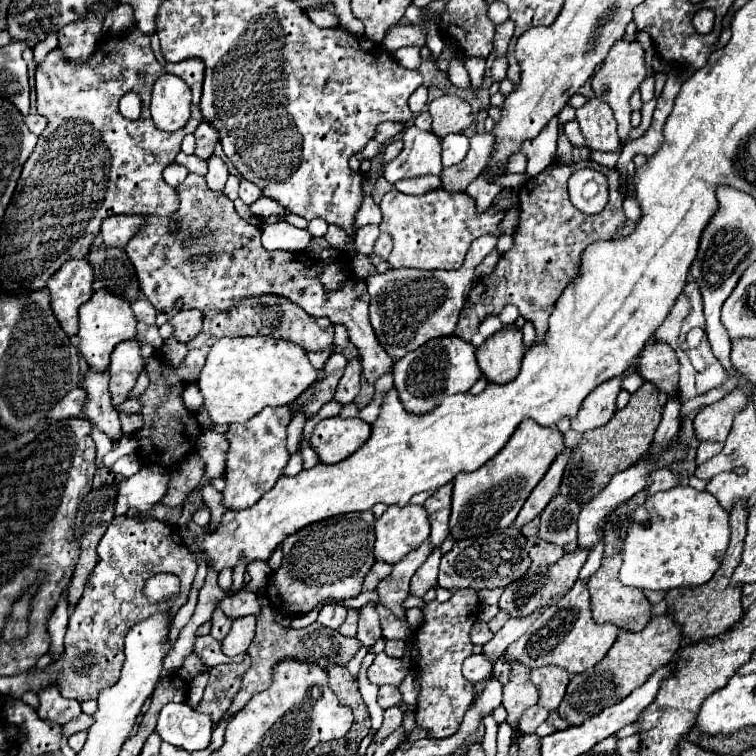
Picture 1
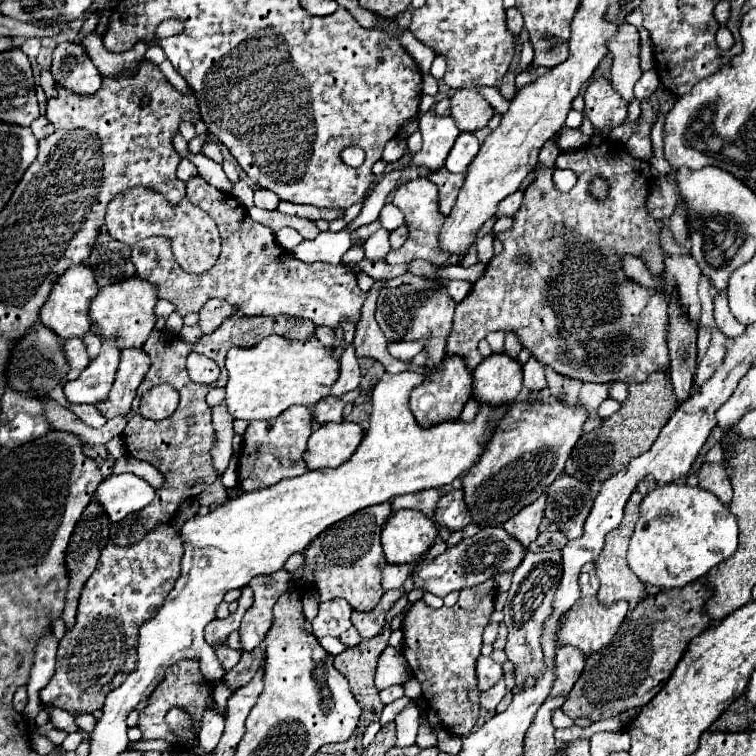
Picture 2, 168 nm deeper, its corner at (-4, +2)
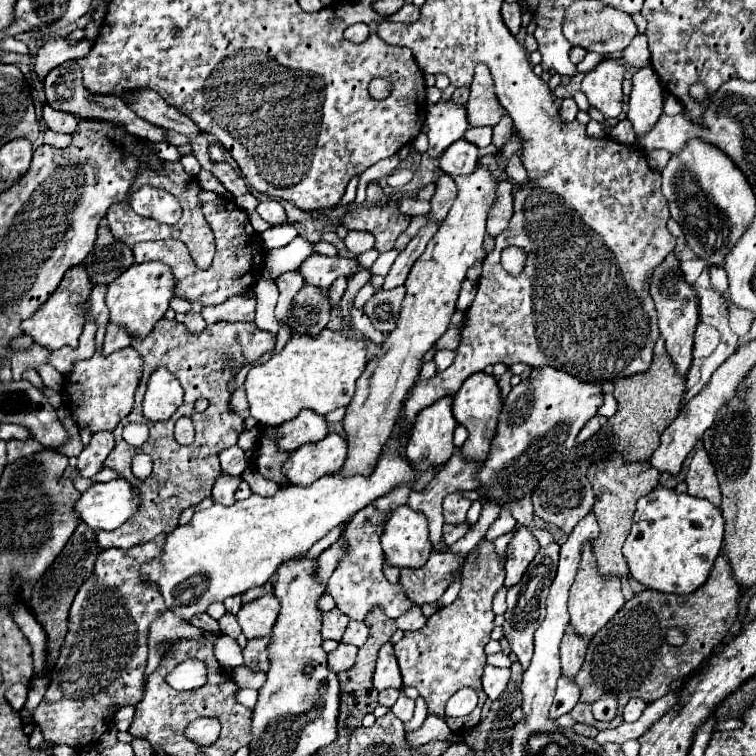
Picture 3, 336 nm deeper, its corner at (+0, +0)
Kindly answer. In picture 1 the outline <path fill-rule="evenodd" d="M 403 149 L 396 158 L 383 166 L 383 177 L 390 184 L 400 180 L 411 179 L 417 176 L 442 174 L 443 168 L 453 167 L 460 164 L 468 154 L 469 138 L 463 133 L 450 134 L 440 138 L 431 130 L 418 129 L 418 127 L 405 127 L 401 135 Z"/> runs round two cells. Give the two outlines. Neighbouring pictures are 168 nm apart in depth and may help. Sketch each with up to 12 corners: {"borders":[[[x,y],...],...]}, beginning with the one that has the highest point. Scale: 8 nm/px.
{"borders":[[[405,127],[403,149],[383,166],[390,184],[442,174],[442,138]],[[463,133],[442,138],[443,168],[456,166],[468,154]]]}

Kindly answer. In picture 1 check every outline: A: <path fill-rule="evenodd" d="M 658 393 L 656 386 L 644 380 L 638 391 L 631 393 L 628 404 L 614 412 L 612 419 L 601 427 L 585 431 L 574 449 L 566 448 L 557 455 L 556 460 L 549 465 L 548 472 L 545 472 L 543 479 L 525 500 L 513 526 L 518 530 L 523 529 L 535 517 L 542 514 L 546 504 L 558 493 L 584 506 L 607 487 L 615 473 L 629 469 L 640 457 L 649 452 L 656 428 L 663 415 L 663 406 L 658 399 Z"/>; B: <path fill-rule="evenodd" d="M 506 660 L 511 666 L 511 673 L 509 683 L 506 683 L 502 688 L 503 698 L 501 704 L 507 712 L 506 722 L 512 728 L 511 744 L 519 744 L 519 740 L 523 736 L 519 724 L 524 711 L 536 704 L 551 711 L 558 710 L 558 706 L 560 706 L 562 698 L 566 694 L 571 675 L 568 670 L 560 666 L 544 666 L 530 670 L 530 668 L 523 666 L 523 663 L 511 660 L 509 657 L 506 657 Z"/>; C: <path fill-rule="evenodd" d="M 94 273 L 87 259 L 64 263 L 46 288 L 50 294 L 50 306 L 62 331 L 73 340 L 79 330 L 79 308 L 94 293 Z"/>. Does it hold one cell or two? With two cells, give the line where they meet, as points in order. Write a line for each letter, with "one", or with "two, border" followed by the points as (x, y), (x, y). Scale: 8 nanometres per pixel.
A: two, border (571, 450), (560, 479), (558, 492)
B: two, border (532, 670), (530, 680), (537, 691), (538, 703)
C: one

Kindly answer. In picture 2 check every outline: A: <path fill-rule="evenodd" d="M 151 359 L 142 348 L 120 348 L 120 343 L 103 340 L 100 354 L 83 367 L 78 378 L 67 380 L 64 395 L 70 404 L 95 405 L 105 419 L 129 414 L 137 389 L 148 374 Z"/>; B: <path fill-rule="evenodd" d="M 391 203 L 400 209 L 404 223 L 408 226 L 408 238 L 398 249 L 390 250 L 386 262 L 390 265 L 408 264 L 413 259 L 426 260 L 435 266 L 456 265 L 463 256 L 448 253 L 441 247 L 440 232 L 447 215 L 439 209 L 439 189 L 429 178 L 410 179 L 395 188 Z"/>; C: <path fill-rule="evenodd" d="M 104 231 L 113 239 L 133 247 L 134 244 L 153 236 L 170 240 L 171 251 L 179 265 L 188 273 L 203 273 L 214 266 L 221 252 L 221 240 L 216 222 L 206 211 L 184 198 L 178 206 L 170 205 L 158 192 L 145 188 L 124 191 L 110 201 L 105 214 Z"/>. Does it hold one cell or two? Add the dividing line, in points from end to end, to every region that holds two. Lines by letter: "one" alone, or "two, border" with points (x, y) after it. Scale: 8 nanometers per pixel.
A: two, border (121, 348), (114, 379), (107, 398), (95, 405)
B: one
C: one

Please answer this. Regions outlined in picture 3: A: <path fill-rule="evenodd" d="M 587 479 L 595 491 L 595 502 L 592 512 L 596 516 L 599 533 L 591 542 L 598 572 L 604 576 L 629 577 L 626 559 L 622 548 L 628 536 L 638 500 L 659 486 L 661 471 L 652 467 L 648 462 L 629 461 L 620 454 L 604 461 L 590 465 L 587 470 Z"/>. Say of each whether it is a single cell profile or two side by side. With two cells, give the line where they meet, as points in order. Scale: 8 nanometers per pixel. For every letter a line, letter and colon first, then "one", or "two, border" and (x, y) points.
A: one

